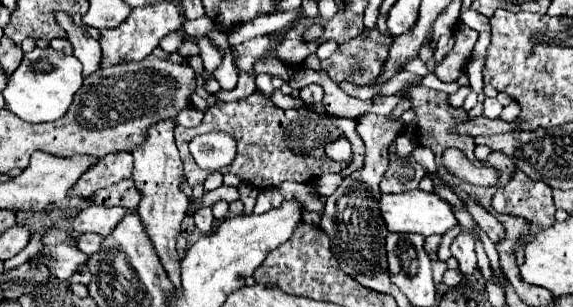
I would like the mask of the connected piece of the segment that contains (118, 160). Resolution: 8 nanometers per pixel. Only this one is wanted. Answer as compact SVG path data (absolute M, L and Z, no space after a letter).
M119 151L119 153L107 155L97 163L97 167L91 167L89 171L85 171L81 175L73 193L75 193L75 197L91 199L95 195L95 191L109 187L121 179L129 179L131 171L133 171L133 155L131 153Z

